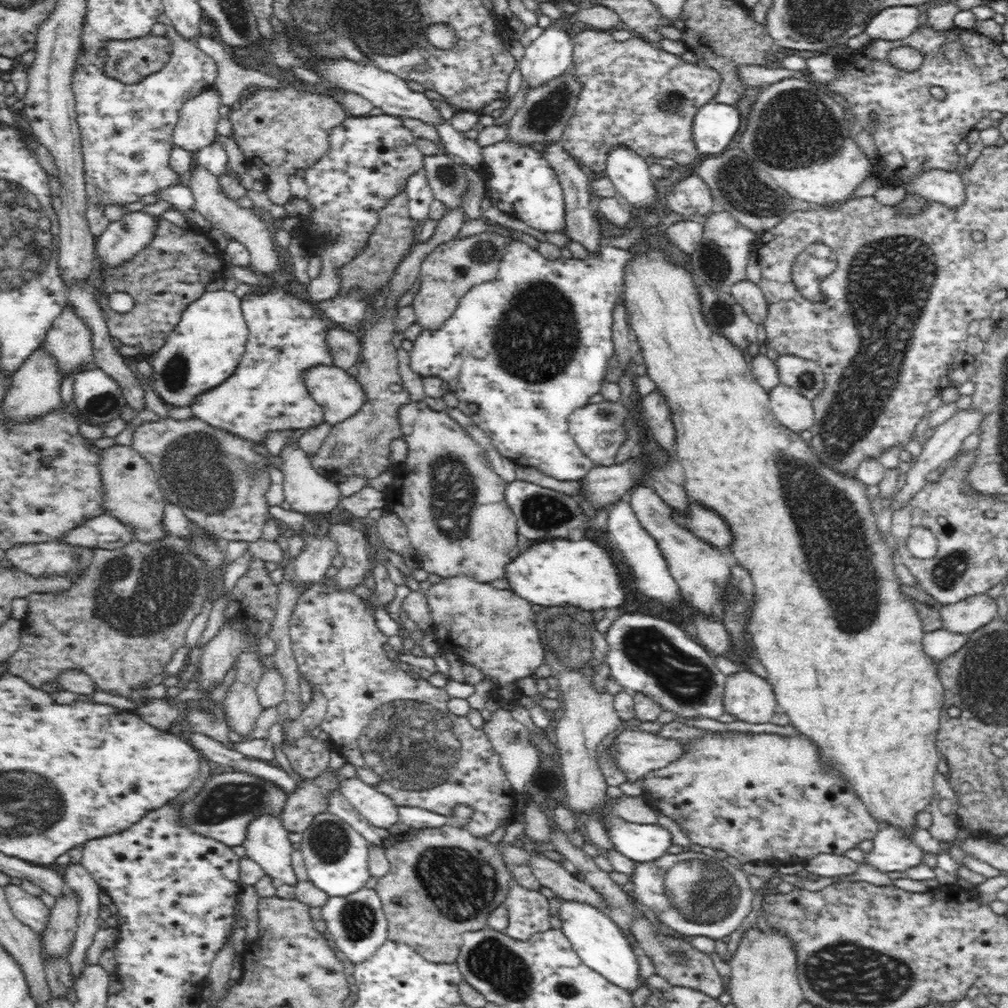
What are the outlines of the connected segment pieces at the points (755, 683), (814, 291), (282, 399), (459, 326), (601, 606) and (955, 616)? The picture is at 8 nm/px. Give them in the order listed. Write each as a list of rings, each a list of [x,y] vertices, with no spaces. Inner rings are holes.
[[[751,670],[726,677],[723,703],[726,714],[750,724],[770,723],[779,711],[773,686]]]
[[[822,243],[812,244],[795,258],[792,282],[809,301],[825,302],[820,284],[835,269],[835,265],[836,256],[830,247]]]
[[[264,283],[264,287],[256,287],[254,285],[253,288],[255,291],[243,296],[243,313],[245,321],[249,325],[249,342],[245,346],[245,354],[241,358],[238,368],[230,378],[222,382],[219,386],[208,390],[208,392],[204,392],[204,394],[199,393],[196,395],[190,407],[194,416],[209,423],[210,426],[217,427],[220,430],[228,430],[230,434],[241,435],[242,438],[249,439],[250,442],[262,442],[266,440],[266,434],[268,434],[268,432],[274,432],[274,430],[308,429],[310,427],[317,427],[321,422],[325,422],[322,409],[319,408],[319,404],[314,401],[314,398],[310,396],[310,393],[306,390],[306,386],[304,386],[302,372],[306,370],[307,367],[318,366],[319,363],[325,363],[326,366],[332,366],[334,365],[334,359],[332,359],[330,347],[326,345],[326,334],[328,334],[329,330],[326,329],[326,324],[323,324],[322,318],[318,317],[318,311],[316,311],[309,302],[294,297],[292,294],[288,293],[286,288],[272,287],[272,289],[270,289],[268,283]]]
[[[510,240],[507,243],[506,253],[499,262],[499,271],[493,281],[486,281],[470,289],[465,296],[461,298],[457,309],[452,316],[442,324],[438,332],[427,332],[423,330],[421,334],[413,341],[412,350],[409,355],[409,367],[420,377],[436,376],[444,380],[449,387],[450,394],[455,394],[460,409],[463,414],[468,415],[478,428],[482,428],[490,437],[492,444],[496,446],[502,456],[508,457],[515,464],[522,466],[532,466],[538,469],[538,472],[550,475],[556,480],[571,481],[581,480],[588,470],[592,470],[595,464],[578,448],[578,445],[571,438],[567,425],[568,417],[576,409],[582,408],[588,404],[588,400],[600,392],[602,383],[605,382],[606,374],[609,369],[609,362],[615,354],[613,345],[613,322],[614,310],[618,300],[618,284],[623,280],[623,264],[627,261],[626,250],[602,245],[596,252],[592,252],[586,260],[576,260],[571,257],[568,260],[558,258],[550,260],[542,255],[538,250],[532,249],[530,244],[521,240]]]
[[[541,540],[506,566],[506,578],[523,601],[541,607],[576,607],[584,611],[608,610],[623,605],[626,585],[619,564],[592,540]]]
[[[986,593],[981,596],[968,597],[965,601],[954,605],[943,606],[939,614],[943,621],[942,628],[953,634],[969,636],[997,618],[998,604]]]

